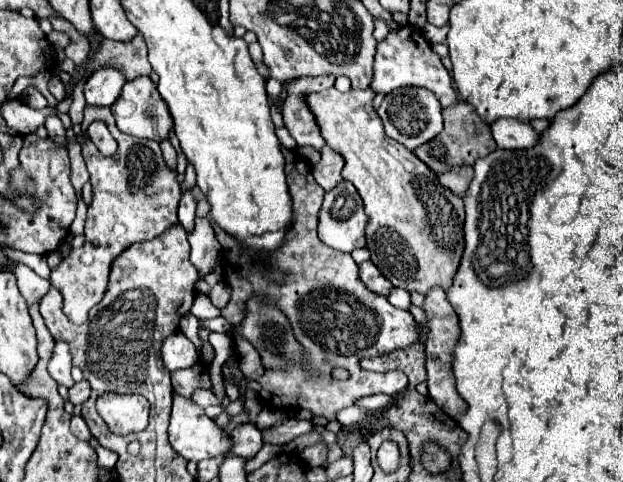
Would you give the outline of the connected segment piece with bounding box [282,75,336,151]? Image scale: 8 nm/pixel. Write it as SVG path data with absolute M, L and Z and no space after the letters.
M320 75L320 77L302 77L292 87L288 87L288 97L284 101L284 125L290 131L290 135L296 139L298 145L310 145L316 151L322 151L326 145L320 129L316 127L316 121L312 119L312 113L308 111L308 105L302 101L302 95L312 91L324 91L332 87L336 81L336 75Z

